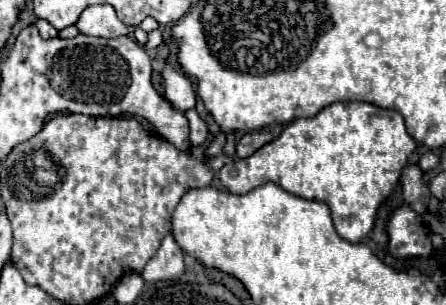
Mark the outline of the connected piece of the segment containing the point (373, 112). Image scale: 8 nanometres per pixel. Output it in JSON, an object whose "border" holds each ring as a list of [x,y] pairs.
{"border":[[[336,102],[326,106],[314,118],[296,118],[282,130],[278,138],[264,144],[250,158],[224,164],[218,176],[220,182],[232,194],[240,194],[240,196],[266,182],[278,180],[278,186],[290,194],[296,194],[306,200],[326,202],[332,210],[336,232],[350,242],[360,242],[374,228],[378,208],[396,190],[402,170],[410,164],[418,164],[416,142],[406,132],[404,118],[398,112],[378,108],[368,102]]]}

